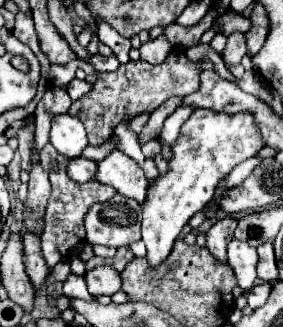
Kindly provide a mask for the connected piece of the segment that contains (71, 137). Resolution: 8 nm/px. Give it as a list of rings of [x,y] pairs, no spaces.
[[[58,114],[52,118],[50,144],[66,158],[76,158],[88,146],[84,124],[70,114]]]

